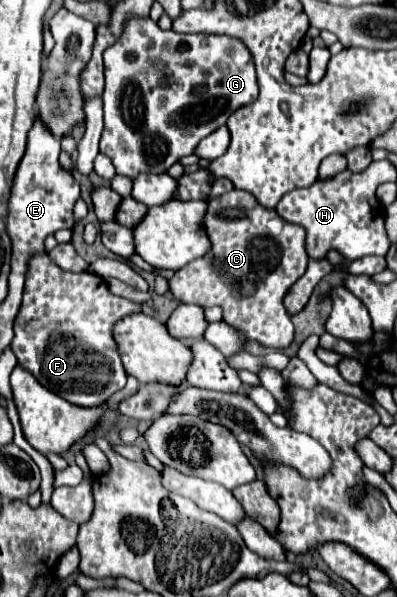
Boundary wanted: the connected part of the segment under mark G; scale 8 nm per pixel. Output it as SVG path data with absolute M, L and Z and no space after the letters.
M131 16L119 40L103 54L105 58L105 126L99 142L101 154L111 158L117 174L137 178L139 174L163 174L179 162L181 156L193 154L195 146L227 122L239 108L253 104L259 96L255 64L249 48L233 36L219 34L179 34L161 30L149 16Z

